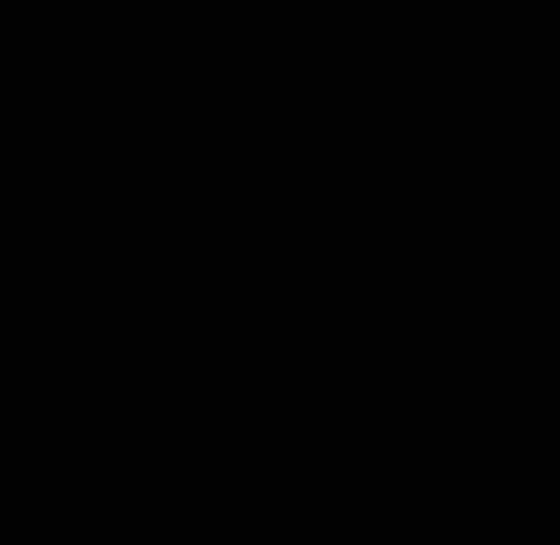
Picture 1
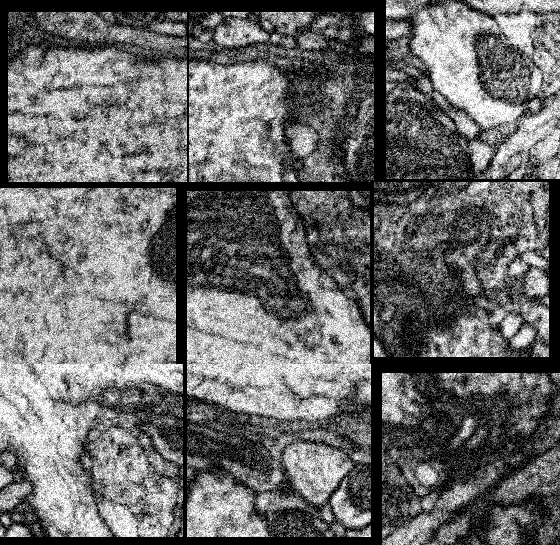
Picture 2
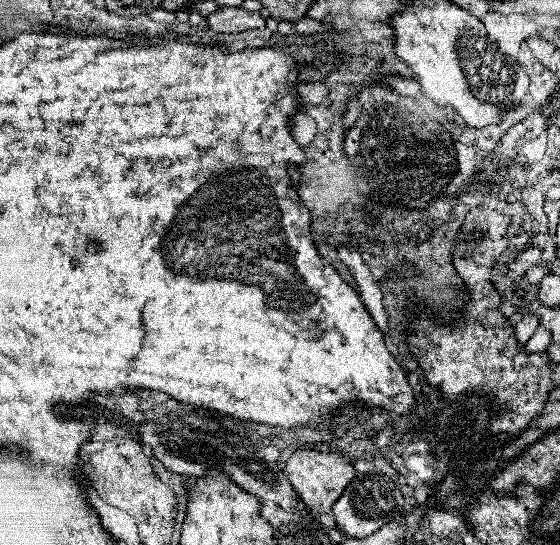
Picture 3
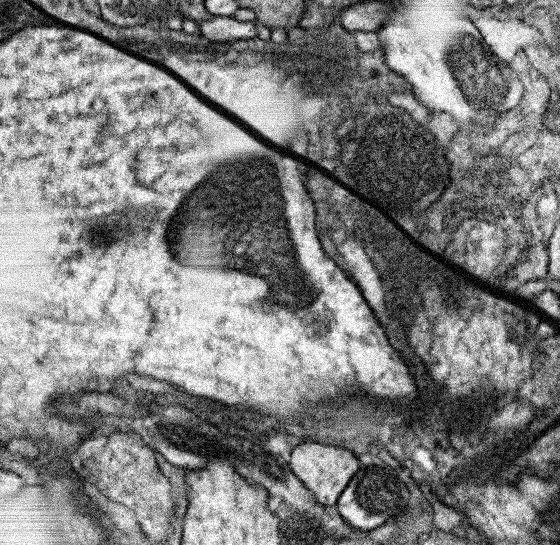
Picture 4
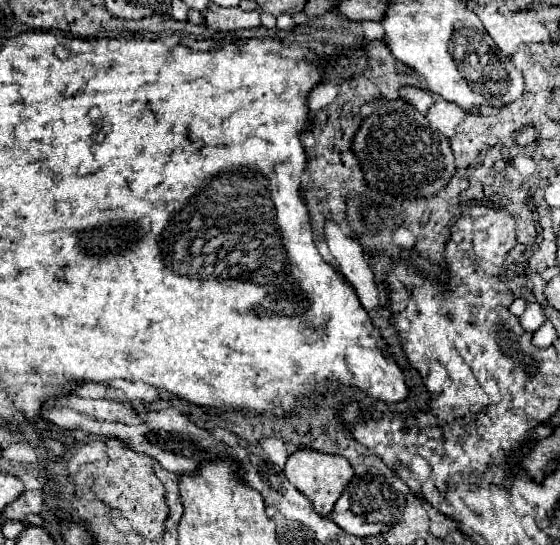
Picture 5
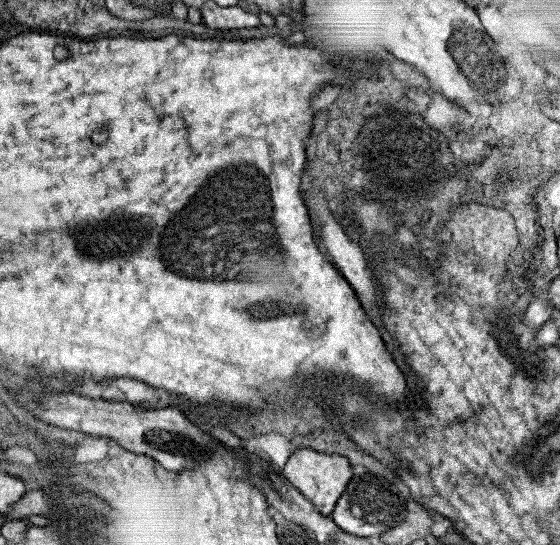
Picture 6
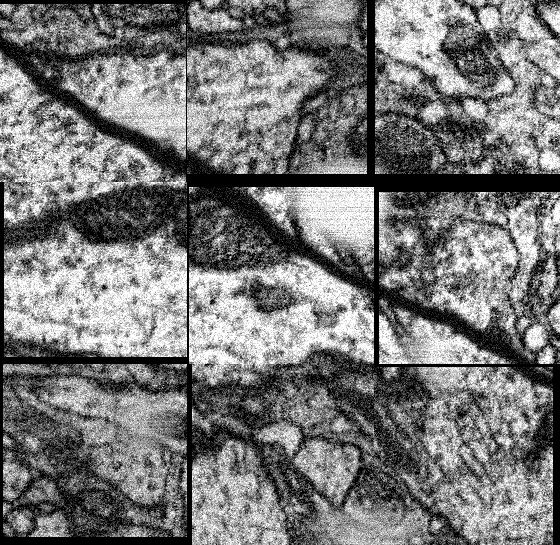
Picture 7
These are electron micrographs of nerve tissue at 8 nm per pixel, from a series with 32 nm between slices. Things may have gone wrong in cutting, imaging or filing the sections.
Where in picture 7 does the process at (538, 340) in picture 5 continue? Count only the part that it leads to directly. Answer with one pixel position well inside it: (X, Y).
(546, 359)

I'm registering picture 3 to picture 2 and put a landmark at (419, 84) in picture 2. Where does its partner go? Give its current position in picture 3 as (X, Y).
(407, 87)

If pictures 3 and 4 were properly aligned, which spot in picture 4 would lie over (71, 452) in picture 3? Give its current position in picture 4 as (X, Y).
(74, 447)

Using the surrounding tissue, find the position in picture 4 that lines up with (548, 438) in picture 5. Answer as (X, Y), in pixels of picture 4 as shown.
(554, 429)

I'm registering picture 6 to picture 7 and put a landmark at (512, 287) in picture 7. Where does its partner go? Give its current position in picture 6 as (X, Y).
(515, 264)

